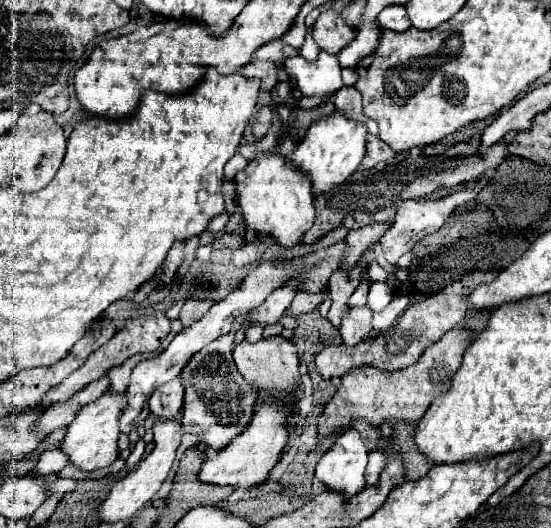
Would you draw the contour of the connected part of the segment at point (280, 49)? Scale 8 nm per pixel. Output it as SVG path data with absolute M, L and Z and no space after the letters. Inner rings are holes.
M272 40L270 44L264 44L260 50L256 50L254 58L256 58L256 60L270 60L270 62L274 62L276 66L282 66L282 62L284 62L286 58L290 58L290 54L298 54L298 50L292 48L292 46L288 46L288 44L282 42L282 40Z

